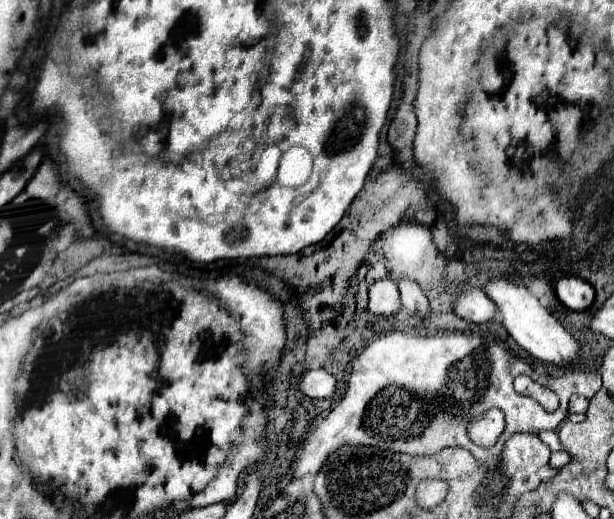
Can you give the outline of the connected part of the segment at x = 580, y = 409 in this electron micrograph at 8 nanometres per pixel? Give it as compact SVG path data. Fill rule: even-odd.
M573 395L569 401L569 413L585 413L589 405L589 399L583 395Z

